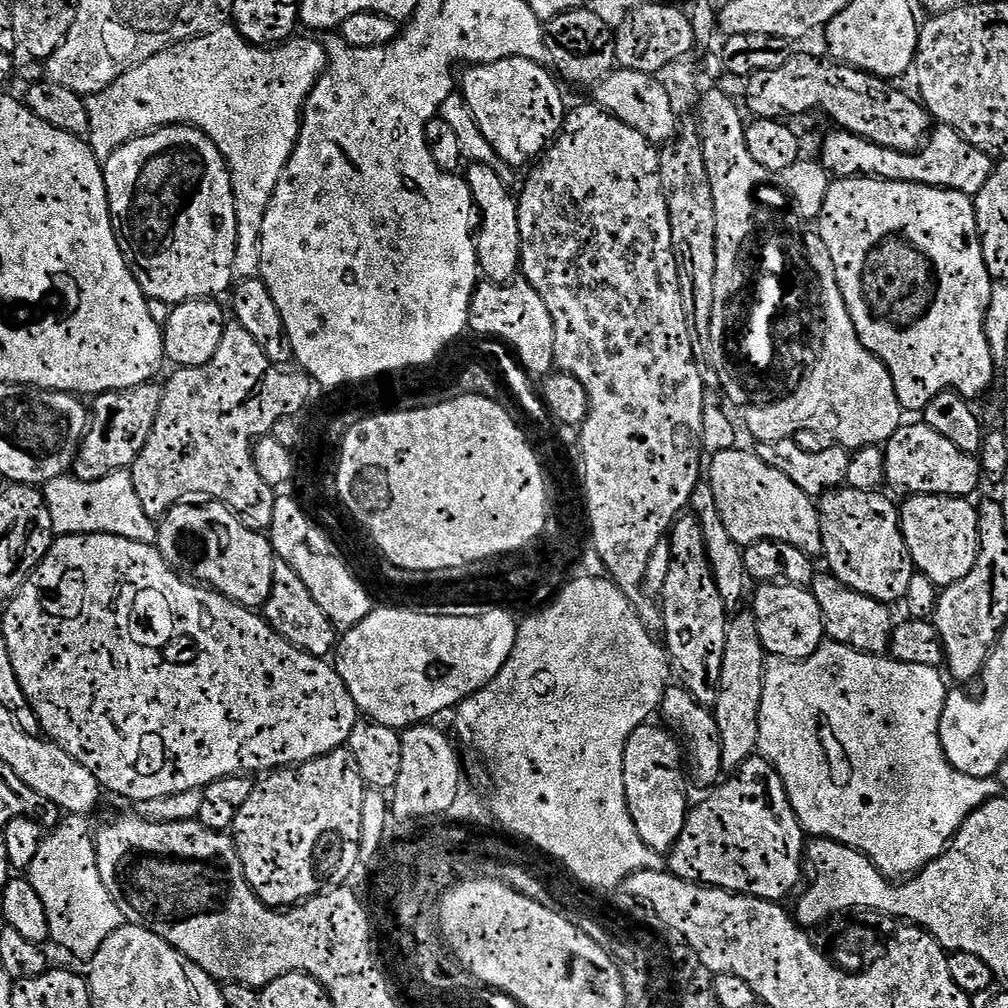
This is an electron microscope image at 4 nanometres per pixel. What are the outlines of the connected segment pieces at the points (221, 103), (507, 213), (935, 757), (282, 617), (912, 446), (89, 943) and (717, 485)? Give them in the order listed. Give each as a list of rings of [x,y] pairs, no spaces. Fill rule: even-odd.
[[[231,23],[223,24],[213,32],[203,32],[191,40],[182,40],[171,48],[164,48],[86,100],[90,114],[86,139],[92,145],[92,153],[101,162],[108,160],[114,150],[135,136],[144,136],[170,124],[191,124],[194,128],[202,129],[216,143],[228,161],[228,169],[232,172],[232,189],[236,195],[238,238],[232,274],[237,281],[259,277],[262,218],[266,218],[274,186],[278,186],[278,178],[282,178],[282,170],[296,149],[304,103],[328,67],[325,45],[321,41],[319,44],[316,40],[300,39],[285,40],[283,44],[269,50],[264,46],[249,44]]]
[[[489,164],[467,165],[466,179],[478,209],[476,257],[485,281],[506,284],[517,279],[522,268],[522,234],[518,224],[518,200],[509,185]]]
[[[835,642],[821,644],[819,650],[805,660],[784,660],[781,656],[773,656],[764,665],[759,755],[780,771],[792,808],[796,811],[800,823],[804,825],[805,833],[816,838],[834,840],[838,844],[846,845],[847,848],[857,848],[871,858],[872,863],[883,876],[889,878],[897,878],[896,876],[908,878],[913,875],[914,868],[912,869],[908,864],[900,864],[903,860],[920,860],[919,862],[924,864],[937,860],[956,837],[957,833],[953,832],[952,828],[959,832],[960,829],[956,824],[962,827],[966,822],[964,800],[968,800],[968,792],[964,792],[964,777],[968,772],[963,771],[961,776],[956,776],[960,768],[952,772],[956,764],[944,753],[944,744],[940,741],[940,723],[950,691],[949,685],[944,685],[940,674],[942,674],[940,668],[914,666],[901,660],[894,660],[888,654],[859,652],[857,648]]]
[[[278,562],[274,568],[274,586],[270,598],[264,603],[262,615],[277,634],[310,656],[328,658],[338,647],[338,629],[314,600],[314,594],[306,588],[306,582],[289,564]]]
[[[917,422],[917,424],[905,423],[883,445],[886,458],[886,474],[884,475],[887,487],[892,487],[893,493],[904,492],[908,496],[958,496],[968,498],[973,494],[979,484],[982,484],[982,473],[979,459],[971,452],[958,450],[950,438],[941,434],[939,428],[931,428],[929,424]]]
[[[65,815],[60,825],[45,835],[38,855],[26,870],[26,878],[46,906],[51,939],[84,962],[91,961],[102,942],[126,923],[122,910],[110,898],[110,890],[102,884],[102,874],[98,874],[94,828],[88,822],[88,816]]]
[[[740,451],[717,452],[711,457],[714,502],[730,538],[741,546],[751,546],[760,540],[780,540],[813,558],[819,557],[824,551],[824,535],[817,501],[751,451]]]

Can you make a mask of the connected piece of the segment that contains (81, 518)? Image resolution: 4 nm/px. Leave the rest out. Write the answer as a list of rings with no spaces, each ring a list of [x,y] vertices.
[[[131,471],[115,472],[94,482],[82,482],[71,474],[65,474],[43,485],[42,491],[50,510],[52,531],[57,537],[105,532],[107,536],[121,536],[143,544],[156,543],[157,521],[142,510]]]

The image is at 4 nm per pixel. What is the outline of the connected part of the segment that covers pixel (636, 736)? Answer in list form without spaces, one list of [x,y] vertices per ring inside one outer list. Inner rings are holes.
[[[652,723],[637,726],[626,742],[624,781],[628,809],[637,834],[653,850],[667,854],[678,842],[690,811],[688,780],[684,777],[684,764],[680,761],[683,756],[685,759],[686,752],[681,741],[667,727],[659,728]]]

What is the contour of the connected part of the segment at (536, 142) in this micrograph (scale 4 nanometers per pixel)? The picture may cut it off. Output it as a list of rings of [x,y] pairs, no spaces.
[[[511,56],[498,62],[469,67],[465,72],[468,73],[462,76],[464,101],[470,106],[482,134],[486,134],[503,163],[509,166],[524,164],[531,156],[539,157],[555,141],[564,122],[566,107],[564,108],[564,96],[560,93],[561,85],[557,77],[544,64],[535,64],[521,56]]]

